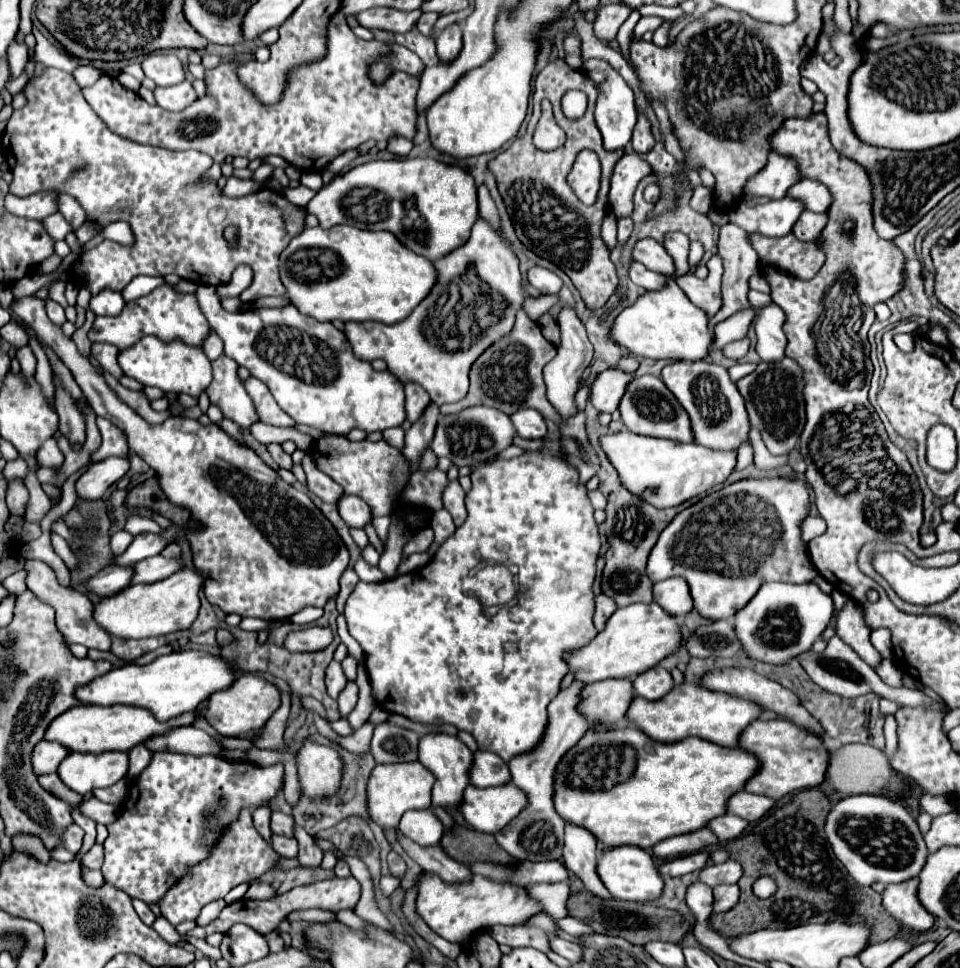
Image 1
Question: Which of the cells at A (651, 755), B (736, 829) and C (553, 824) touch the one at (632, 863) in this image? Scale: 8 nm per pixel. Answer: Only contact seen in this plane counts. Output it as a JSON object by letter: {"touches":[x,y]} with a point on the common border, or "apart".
{"A":{"touches":[629,845]},"B":"apart","C":"apart"}

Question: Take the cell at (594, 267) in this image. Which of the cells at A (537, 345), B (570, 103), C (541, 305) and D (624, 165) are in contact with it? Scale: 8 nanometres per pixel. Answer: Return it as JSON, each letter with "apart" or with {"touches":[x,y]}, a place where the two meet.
{"A":"apart","B":{"touches":[586,106]},"C":"apart","D":{"touches":[608,192]}}

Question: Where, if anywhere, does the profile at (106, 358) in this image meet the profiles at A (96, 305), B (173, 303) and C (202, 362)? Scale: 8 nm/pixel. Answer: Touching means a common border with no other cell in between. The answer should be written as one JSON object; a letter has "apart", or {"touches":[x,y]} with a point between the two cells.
{"A":"apart","B":{"touches":[107,343]},"C":{"touches":[119,363]}}

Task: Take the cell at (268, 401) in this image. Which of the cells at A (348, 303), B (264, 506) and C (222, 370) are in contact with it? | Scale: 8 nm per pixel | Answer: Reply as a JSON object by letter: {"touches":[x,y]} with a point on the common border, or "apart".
{"A":"apart","B":"apart","C":{"touches":[251,400]}}

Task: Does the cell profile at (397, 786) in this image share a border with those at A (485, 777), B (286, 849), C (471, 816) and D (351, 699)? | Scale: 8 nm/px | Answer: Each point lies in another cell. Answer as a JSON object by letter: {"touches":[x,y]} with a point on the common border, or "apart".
{"A":"apart","B":"apart","C":"apart","D":"apart"}

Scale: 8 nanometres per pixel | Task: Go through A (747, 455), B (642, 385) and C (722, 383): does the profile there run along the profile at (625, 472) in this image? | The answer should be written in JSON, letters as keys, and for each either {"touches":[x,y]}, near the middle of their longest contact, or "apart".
{"A":{"touches":[736,459]},"B":{"touches":[657,437]},"C":{"touches":[713,449]}}

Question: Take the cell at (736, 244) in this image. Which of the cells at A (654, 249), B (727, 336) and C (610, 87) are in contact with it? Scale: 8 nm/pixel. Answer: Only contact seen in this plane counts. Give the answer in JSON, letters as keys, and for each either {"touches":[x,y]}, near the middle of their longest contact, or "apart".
{"A":"apart","B":{"touches":[731,315]},"C":"apart"}

